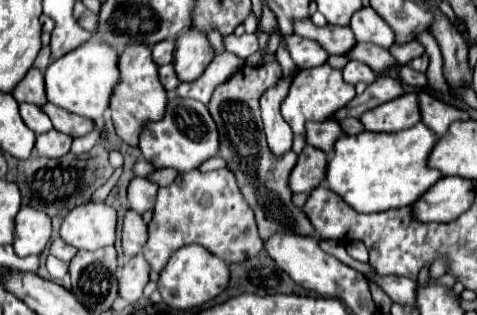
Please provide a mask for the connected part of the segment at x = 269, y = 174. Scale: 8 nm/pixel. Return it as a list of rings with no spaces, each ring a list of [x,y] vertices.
[[[279,63],[269,65],[243,65],[231,79],[221,83],[211,101],[209,111],[217,123],[219,137],[221,137],[221,157],[227,161],[227,167],[235,173],[237,183],[255,211],[255,219],[259,225],[259,235],[263,241],[267,241],[273,235],[279,233],[293,233],[293,235],[305,235],[305,237],[317,237],[317,231],[313,229],[309,217],[303,213],[303,209],[295,207],[291,197],[293,191],[289,189],[289,177],[297,163],[297,155],[293,151],[285,153],[285,157],[273,157],[269,153],[265,133],[261,129],[261,113],[259,113],[259,99],[265,93],[265,89],[273,87],[281,79],[281,67]]]

